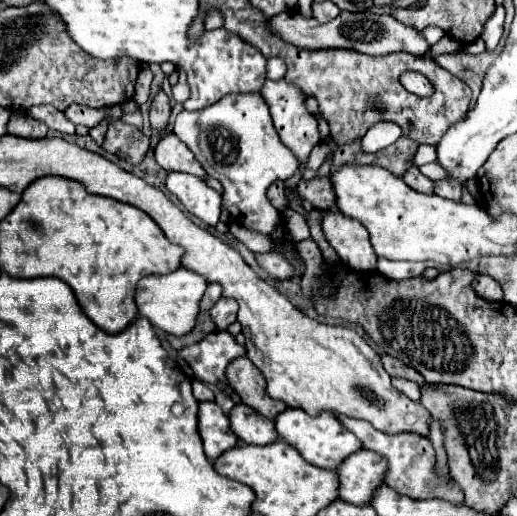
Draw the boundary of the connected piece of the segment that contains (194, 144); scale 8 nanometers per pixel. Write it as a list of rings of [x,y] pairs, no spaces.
[[[228,94],[208,108],[196,112],[184,110],[176,116],[172,132],[194,152],[202,168],[222,182],[224,206],[236,222],[272,240],[284,236],[284,222],[268,202],[266,190],[272,182],[294,176],[300,160],[280,142],[270,110],[260,94]]]

